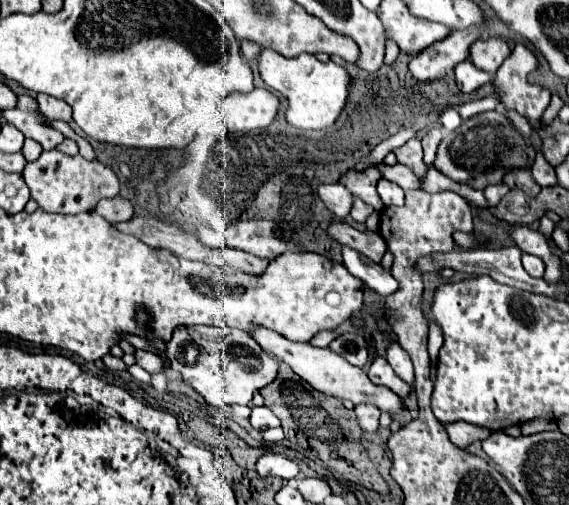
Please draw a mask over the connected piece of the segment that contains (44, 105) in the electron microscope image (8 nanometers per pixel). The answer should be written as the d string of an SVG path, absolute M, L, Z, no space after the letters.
M38 93L38 107L40 113L48 119L62 119L62 121L72 121L72 107L66 101L60 101L56 97Z

